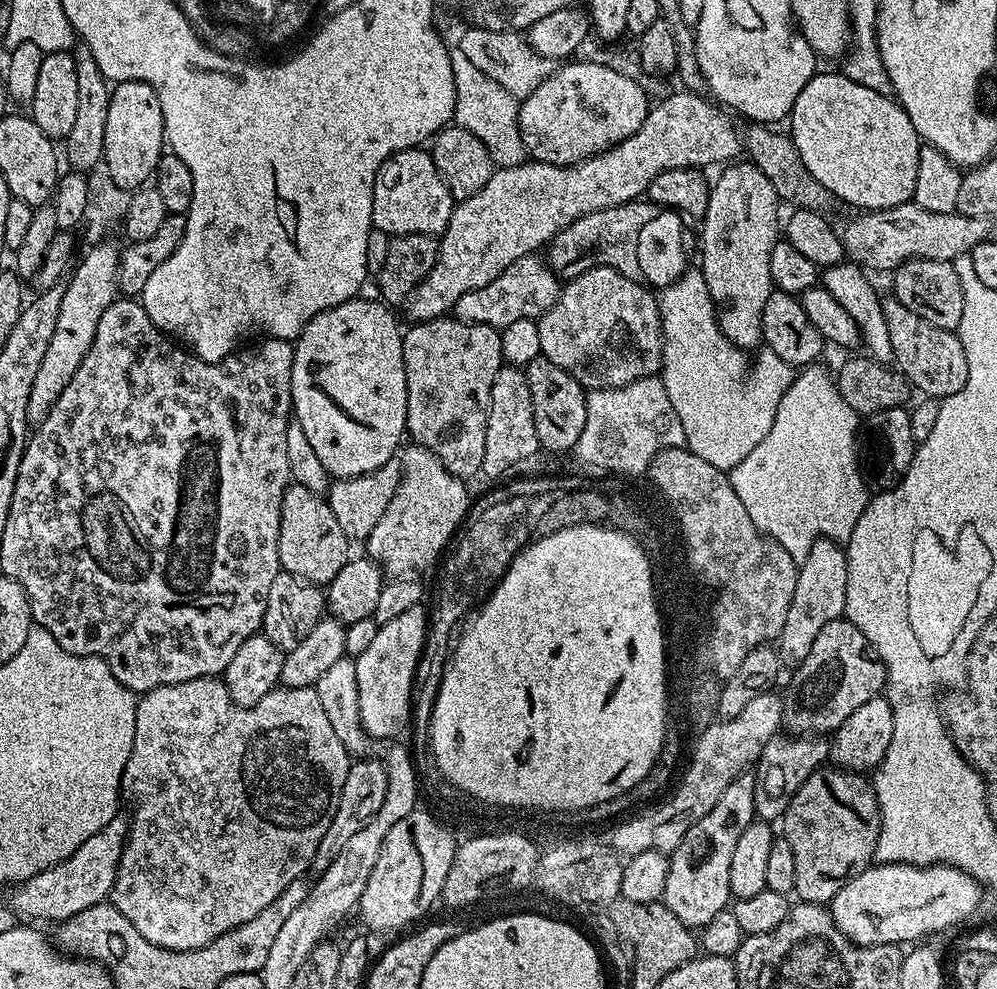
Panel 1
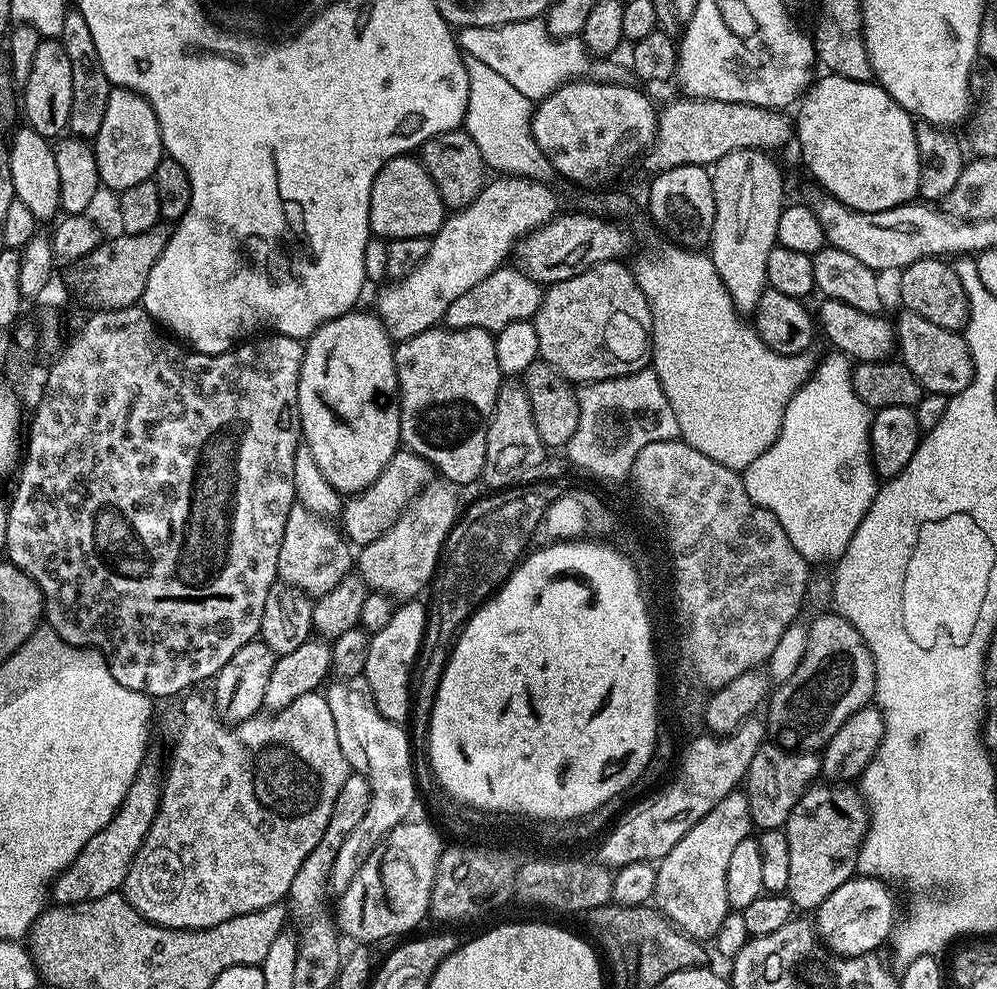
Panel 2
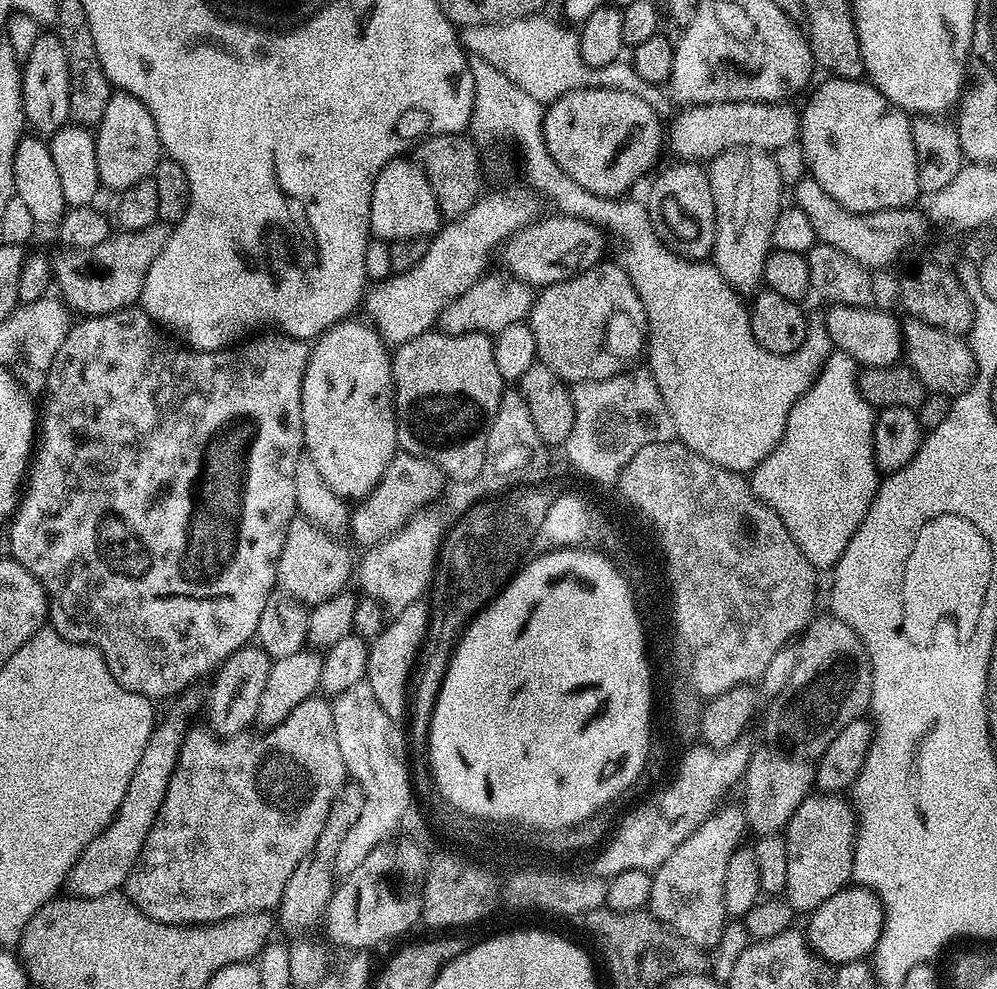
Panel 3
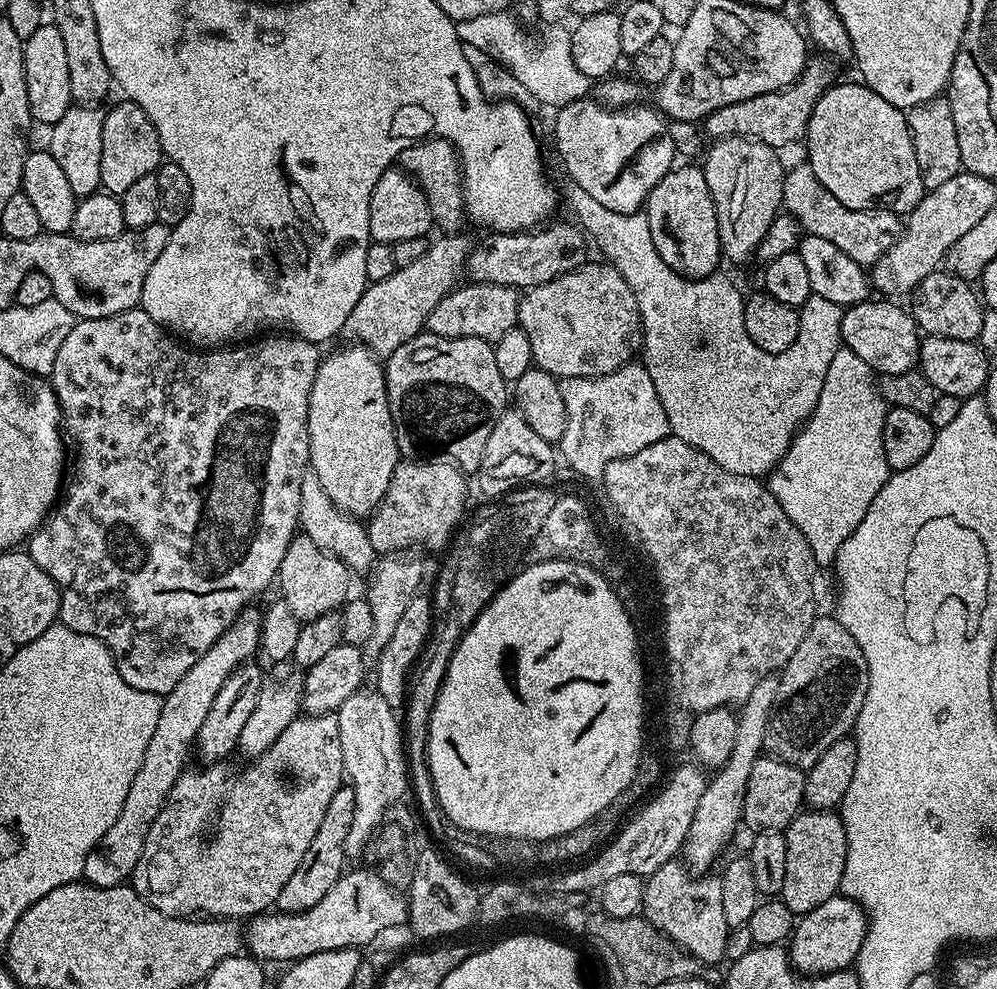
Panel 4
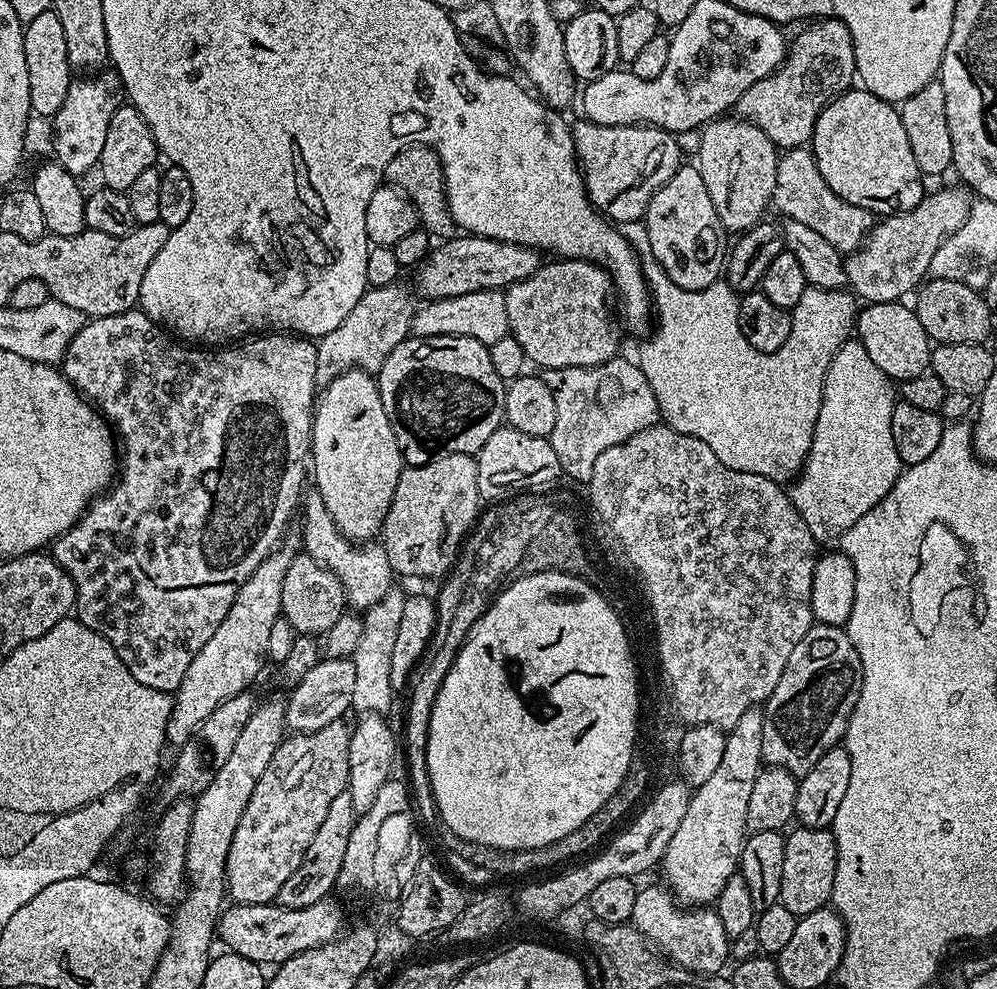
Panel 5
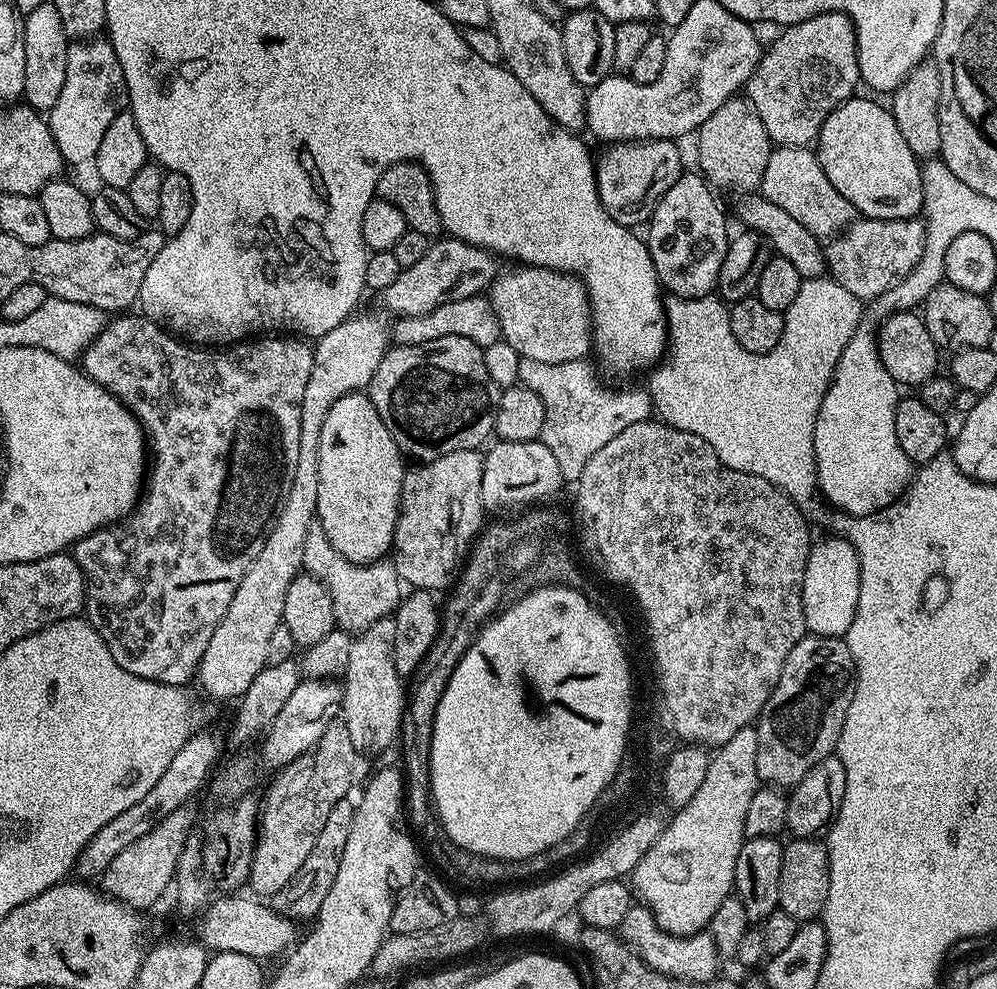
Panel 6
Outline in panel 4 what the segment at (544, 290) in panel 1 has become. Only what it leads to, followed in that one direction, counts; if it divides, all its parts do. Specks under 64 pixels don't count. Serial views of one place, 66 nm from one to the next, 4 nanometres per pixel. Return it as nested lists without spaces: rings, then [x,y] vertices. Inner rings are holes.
[[[465,283],[448,293],[434,310],[430,310],[426,321],[427,331],[442,338],[482,338],[495,342],[506,334],[506,330],[517,327],[518,306],[521,293],[515,288],[498,286],[497,284]]]

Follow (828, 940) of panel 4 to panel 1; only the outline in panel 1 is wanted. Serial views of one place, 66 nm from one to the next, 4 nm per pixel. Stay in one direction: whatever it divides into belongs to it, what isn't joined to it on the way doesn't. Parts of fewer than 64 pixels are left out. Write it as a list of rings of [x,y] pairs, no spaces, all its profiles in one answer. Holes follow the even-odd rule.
[[[873,863],[864,872],[857,872],[851,880],[847,880],[834,894],[830,901],[830,911],[840,933],[853,944],[874,946],[875,944],[907,945],[907,940],[920,942],[923,936],[931,932],[942,932],[952,928],[955,924],[972,916],[980,904],[981,884],[970,874],[949,864],[929,864],[917,866],[915,864],[881,864]]]

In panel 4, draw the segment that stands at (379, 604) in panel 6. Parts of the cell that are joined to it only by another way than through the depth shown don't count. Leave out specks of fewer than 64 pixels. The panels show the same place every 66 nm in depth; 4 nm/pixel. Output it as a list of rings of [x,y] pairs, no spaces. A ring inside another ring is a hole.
[[[311,474],[305,475],[302,482],[302,502],[298,502],[298,514],[300,515],[299,531],[318,546],[318,550],[326,550],[332,556],[343,560],[353,573],[367,573],[377,563],[378,554],[374,546],[370,546],[368,529],[357,517],[348,515],[334,502],[330,502],[330,494],[322,490],[322,482]]]

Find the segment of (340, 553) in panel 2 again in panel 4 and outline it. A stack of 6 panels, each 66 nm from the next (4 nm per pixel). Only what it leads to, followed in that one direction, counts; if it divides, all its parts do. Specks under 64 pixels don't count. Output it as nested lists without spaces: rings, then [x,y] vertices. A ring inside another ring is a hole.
[[[297,534],[292,537],[290,546],[282,558],[278,573],[279,595],[286,602],[286,606],[294,610],[301,622],[322,618],[322,614],[343,609],[350,596],[348,576],[350,577],[350,569],[343,560],[332,556],[326,550],[318,550],[318,546],[314,546],[308,536]]]

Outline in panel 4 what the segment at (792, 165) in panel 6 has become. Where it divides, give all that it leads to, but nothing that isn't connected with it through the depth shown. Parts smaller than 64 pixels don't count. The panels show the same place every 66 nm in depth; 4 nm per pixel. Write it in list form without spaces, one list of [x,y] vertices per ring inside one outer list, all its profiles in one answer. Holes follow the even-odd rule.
[[[800,162],[787,169],[782,208],[787,215],[796,217],[807,235],[827,238],[829,242],[834,242],[834,246],[838,246],[838,250],[850,254],[854,262],[865,266],[875,264],[879,256],[896,241],[902,228],[897,213],[885,208],[854,210],[850,206],[842,206],[842,202],[838,202],[838,198],[834,198],[834,194],[830,194],[830,190],[826,190],[822,182],[818,182],[814,170],[806,162]]]

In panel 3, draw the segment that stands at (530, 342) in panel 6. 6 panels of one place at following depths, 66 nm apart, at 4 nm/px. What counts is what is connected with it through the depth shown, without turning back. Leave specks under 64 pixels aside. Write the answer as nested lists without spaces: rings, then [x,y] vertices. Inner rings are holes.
[[[601,262],[592,268],[566,278],[562,282],[547,284],[535,293],[532,311],[527,323],[534,330],[536,358],[554,374],[573,385],[584,380],[605,380],[623,372],[631,372],[641,363],[648,343],[648,319],[642,306],[642,298],[634,290],[630,278],[620,269],[619,263]]]

